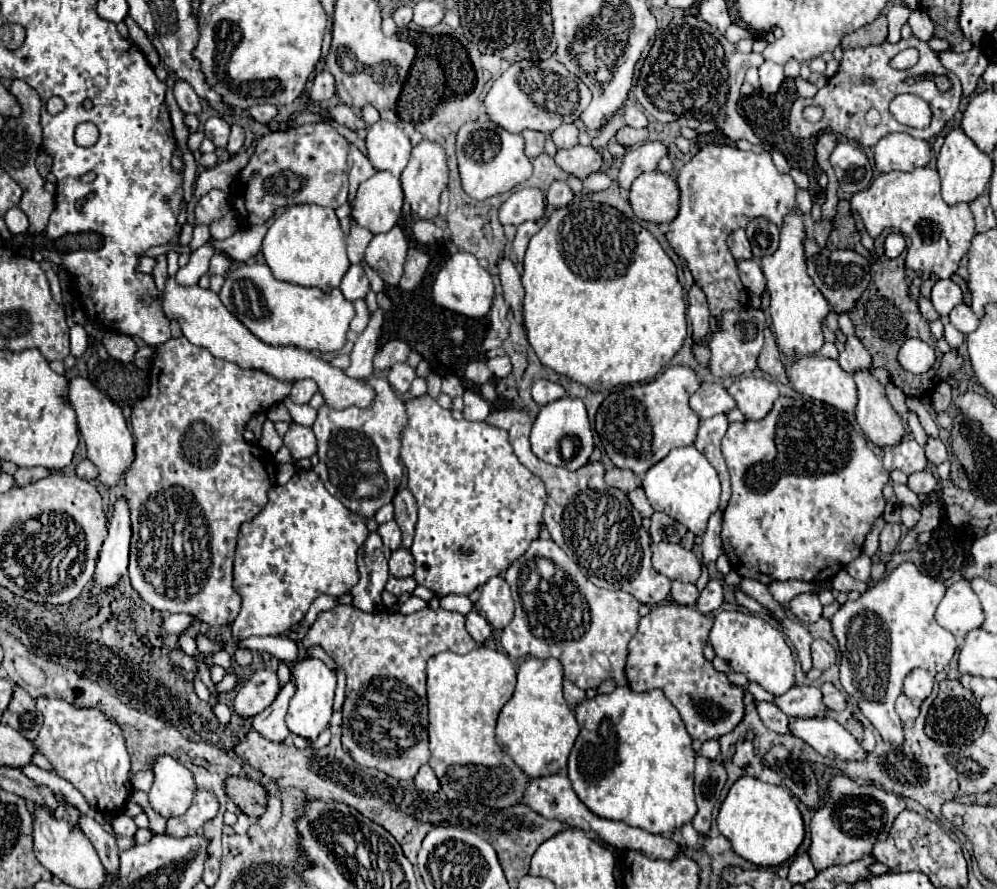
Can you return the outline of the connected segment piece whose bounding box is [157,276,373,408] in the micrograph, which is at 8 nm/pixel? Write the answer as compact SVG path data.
M169 276L165 280L165 290L163 294L157 296L157 300L161 302L161 308L167 316L167 320L177 320L183 336L195 344L195 346L203 346L207 348L213 356L229 360L239 364L241 368L257 368L263 370L267 374L271 374L273 378L279 380L303 380L303 378L313 378L319 386L319 392L325 398L325 404L329 404L331 408L347 408L347 406L361 406L367 408L373 400L373 390L365 384L365 380L353 380L347 378L343 370L333 368L329 362L315 358L311 352L307 350L299 350L295 346L269 346L265 342L261 342L259 338L255 338L219 300L219 296L213 290L203 290L199 286L181 286L177 284L175 276Z

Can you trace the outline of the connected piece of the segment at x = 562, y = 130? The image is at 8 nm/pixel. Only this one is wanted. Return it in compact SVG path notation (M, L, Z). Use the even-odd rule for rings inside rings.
M561 124L553 134L553 142L555 146L561 150L561 148L573 148L577 144L577 134L579 130L575 128L575 124Z

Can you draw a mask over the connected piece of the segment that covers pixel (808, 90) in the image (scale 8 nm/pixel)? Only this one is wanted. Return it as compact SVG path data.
M797 78L797 94L803 98L813 98L817 94L817 86L803 78Z

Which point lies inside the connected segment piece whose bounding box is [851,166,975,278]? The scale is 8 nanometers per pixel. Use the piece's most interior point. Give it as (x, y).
(939, 235)

